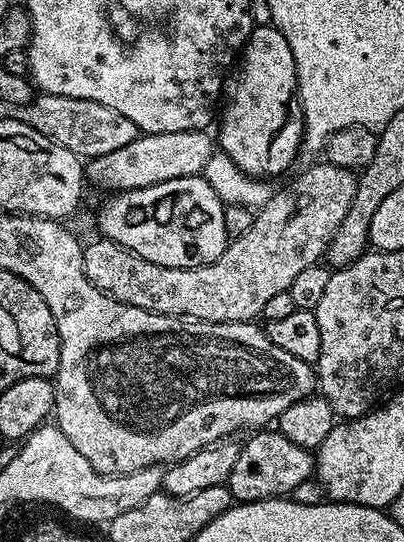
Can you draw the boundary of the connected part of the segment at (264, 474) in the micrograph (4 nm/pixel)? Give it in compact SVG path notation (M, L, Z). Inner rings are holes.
M259 430L247 441L242 441L237 462L229 474L226 485L236 501L248 504L258 500L277 500L290 497L308 479L312 479L315 470L314 455L308 449L289 442L277 430Z

